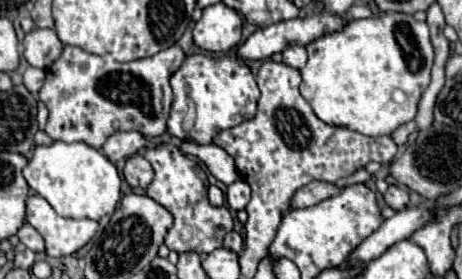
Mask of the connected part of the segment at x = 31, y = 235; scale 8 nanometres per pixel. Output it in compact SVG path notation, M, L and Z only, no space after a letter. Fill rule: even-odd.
M23 222L23 226L17 230L17 236L19 236L19 240L21 240L27 248L31 248L33 252L43 252L43 250L45 250L45 242L43 242L41 234L39 234L29 222Z

